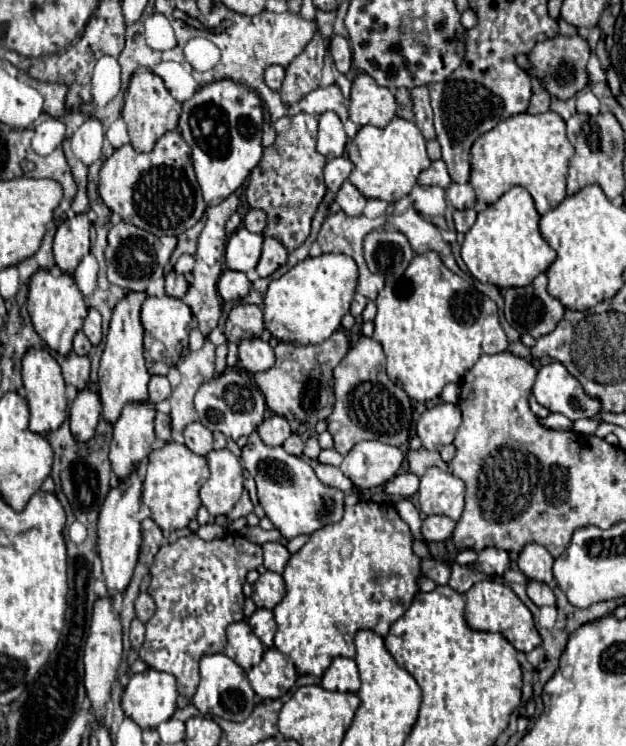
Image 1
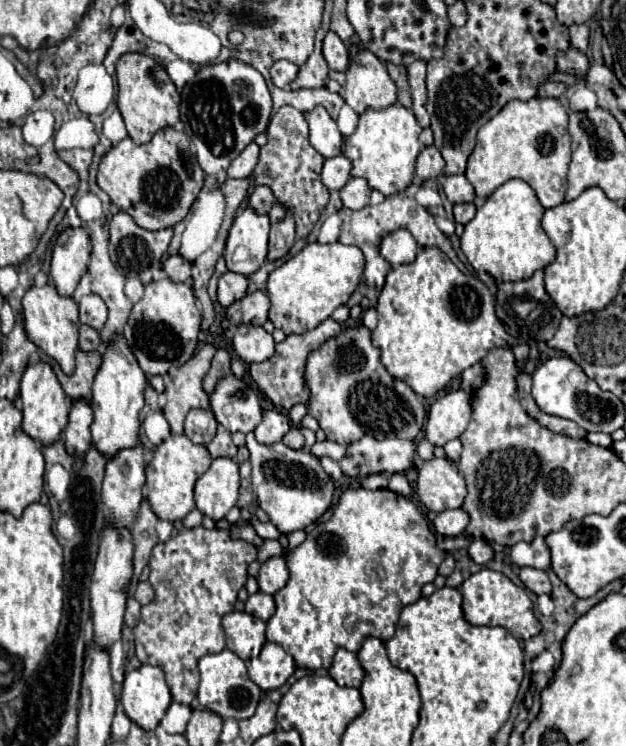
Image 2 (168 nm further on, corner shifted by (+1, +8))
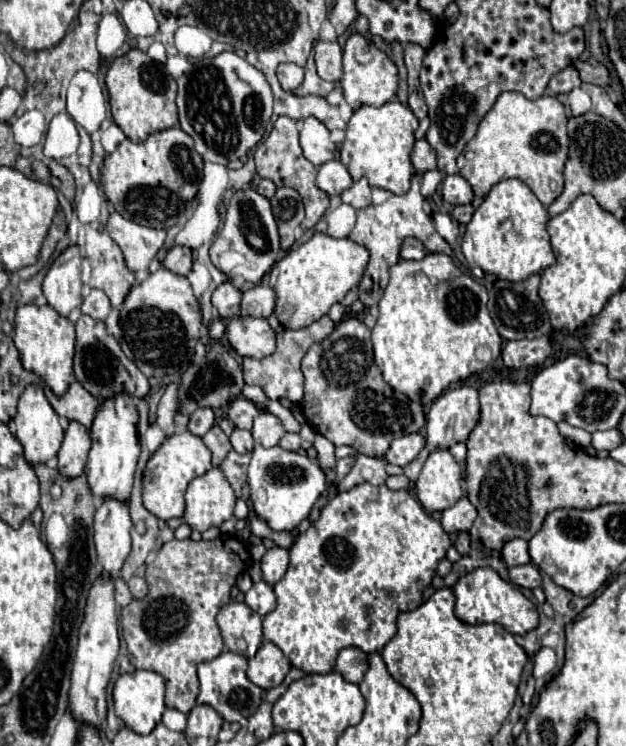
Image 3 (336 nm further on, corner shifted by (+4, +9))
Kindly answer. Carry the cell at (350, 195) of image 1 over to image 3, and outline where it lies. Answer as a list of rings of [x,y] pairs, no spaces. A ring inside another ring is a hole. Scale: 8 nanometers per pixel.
[[[360,179],[356,183],[352,183],[350,189],[346,189],[340,197],[342,197],[342,203],[346,205],[352,205],[354,209],[362,209],[362,207],[368,207],[370,205],[370,183],[366,179]]]

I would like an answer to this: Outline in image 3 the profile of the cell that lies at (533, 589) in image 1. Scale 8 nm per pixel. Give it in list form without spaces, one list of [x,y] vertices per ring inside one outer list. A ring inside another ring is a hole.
[[[528,563],[528,565],[518,565],[518,567],[510,567],[510,579],[526,589],[534,589],[534,587],[542,587],[542,577],[536,565]]]

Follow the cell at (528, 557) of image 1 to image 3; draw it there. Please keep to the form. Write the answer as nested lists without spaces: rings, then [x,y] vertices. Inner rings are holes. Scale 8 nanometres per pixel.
[[[512,539],[512,541],[508,541],[504,545],[504,549],[502,549],[502,559],[504,559],[504,563],[508,567],[532,563],[530,553],[528,553],[528,541],[524,541],[524,539]]]

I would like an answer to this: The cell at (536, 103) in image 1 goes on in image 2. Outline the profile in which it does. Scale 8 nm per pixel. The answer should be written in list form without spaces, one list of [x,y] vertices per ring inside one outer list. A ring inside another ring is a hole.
[[[547,82],[547,84],[541,86],[537,96],[541,96],[541,98],[559,98],[565,90],[567,90],[567,84],[563,84],[563,82]]]

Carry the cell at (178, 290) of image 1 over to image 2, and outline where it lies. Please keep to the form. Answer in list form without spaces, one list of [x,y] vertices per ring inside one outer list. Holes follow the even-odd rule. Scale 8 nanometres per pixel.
[[[175,254],[175,256],[169,256],[165,262],[163,262],[163,270],[167,272],[167,276],[173,280],[173,282],[187,282],[191,278],[191,262],[185,260],[183,256]]]

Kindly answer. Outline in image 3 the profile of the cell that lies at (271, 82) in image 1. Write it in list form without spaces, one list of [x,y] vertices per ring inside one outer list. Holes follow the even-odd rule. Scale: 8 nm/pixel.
[[[280,63],[276,73],[278,73],[278,81],[284,91],[294,91],[304,79],[304,69],[294,63]]]

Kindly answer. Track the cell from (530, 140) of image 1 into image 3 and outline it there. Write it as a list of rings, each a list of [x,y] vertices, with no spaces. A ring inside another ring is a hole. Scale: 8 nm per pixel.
[[[502,93],[494,107],[486,113],[478,125],[476,135],[470,139],[466,149],[458,159],[458,173],[472,185],[476,197],[486,197],[488,191],[510,177],[522,179],[542,205],[552,205],[564,189],[564,163],[568,157],[568,133],[566,133],[566,113],[564,105],[554,95],[542,95],[538,99],[526,99],[522,93]]]

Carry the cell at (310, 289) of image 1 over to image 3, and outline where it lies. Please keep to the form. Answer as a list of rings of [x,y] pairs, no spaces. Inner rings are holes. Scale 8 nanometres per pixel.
[[[314,233],[304,245],[290,251],[270,271],[270,287],[276,293],[276,317],[284,329],[302,329],[328,313],[334,303],[356,287],[368,265],[366,247],[350,239],[334,239]]]

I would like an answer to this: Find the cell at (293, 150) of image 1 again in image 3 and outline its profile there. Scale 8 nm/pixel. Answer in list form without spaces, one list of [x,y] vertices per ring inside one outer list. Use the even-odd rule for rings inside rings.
[[[278,117],[272,125],[272,131],[268,133],[268,137],[256,147],[254,151],[254,161],[256,161],[256,171],[262,179],[270,179],[276,187],[292,187],[294,191],[298,191],[298,195],[302,197],[304,209],[306,209],[306,219],[300,225],[304,231],[312,229],[320,217],[324,215],[324,211],[328,209],[328,195],[316,187],[316,173],[318,167],[312,165],[300,149],[300,129],[298,129],[298,121],[290,119],[290,117]]]

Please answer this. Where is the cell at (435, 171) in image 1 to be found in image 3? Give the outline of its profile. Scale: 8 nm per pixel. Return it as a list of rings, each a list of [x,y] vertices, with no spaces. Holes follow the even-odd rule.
[[[426,139],[416,141],[414,149],[412,149],[412,167],[416,169],[418,175],[436,169],[436,151],[430,147],[430,143]]]

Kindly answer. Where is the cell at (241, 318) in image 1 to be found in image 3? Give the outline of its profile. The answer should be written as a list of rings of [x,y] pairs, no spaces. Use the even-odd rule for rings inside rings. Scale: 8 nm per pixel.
[[[256,285],[242,295],[242,305],[240,305],[240,315],[250,315],[250,317],[270,317],[274,311],[276,295],[268,285]]]

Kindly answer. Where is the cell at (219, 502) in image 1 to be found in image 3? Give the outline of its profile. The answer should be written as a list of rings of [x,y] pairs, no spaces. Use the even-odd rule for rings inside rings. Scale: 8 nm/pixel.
[[[220,467],[196,477],[186,489],[184,521],[198,531],[220,527],[234,513],[236,495]]]

